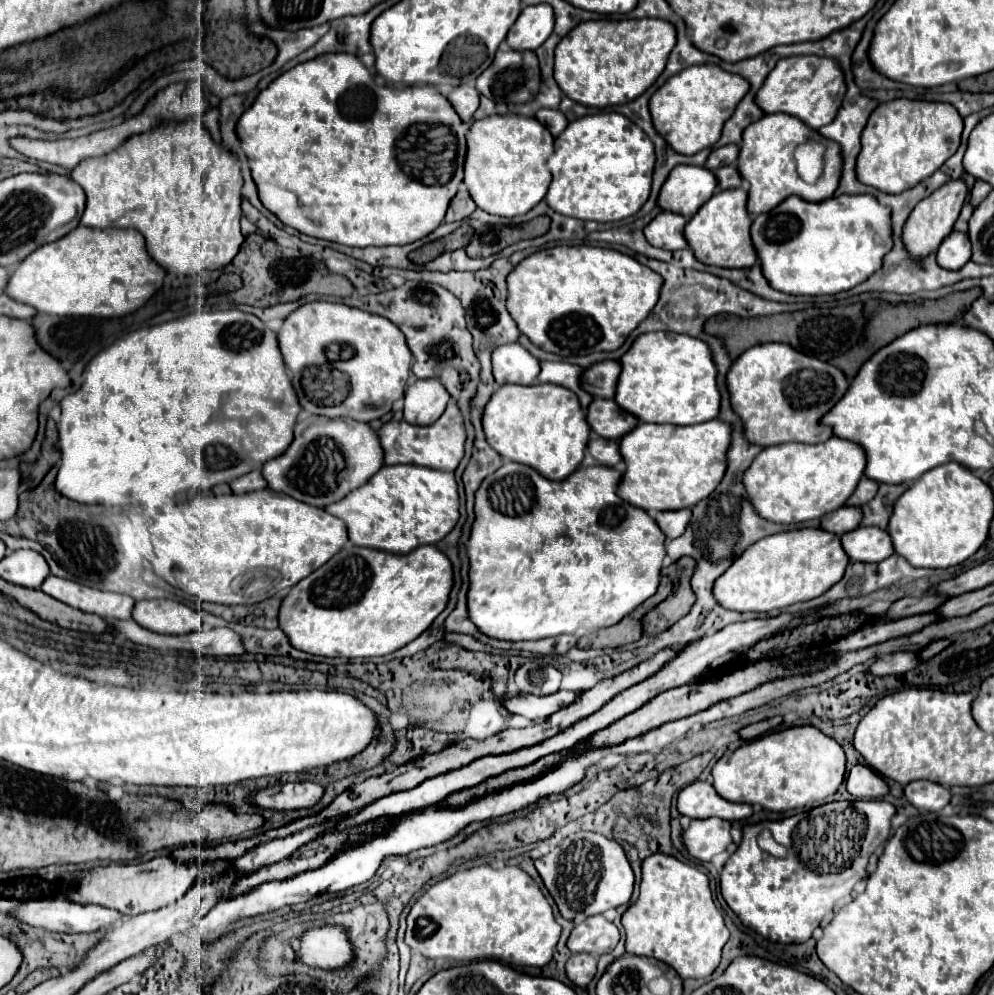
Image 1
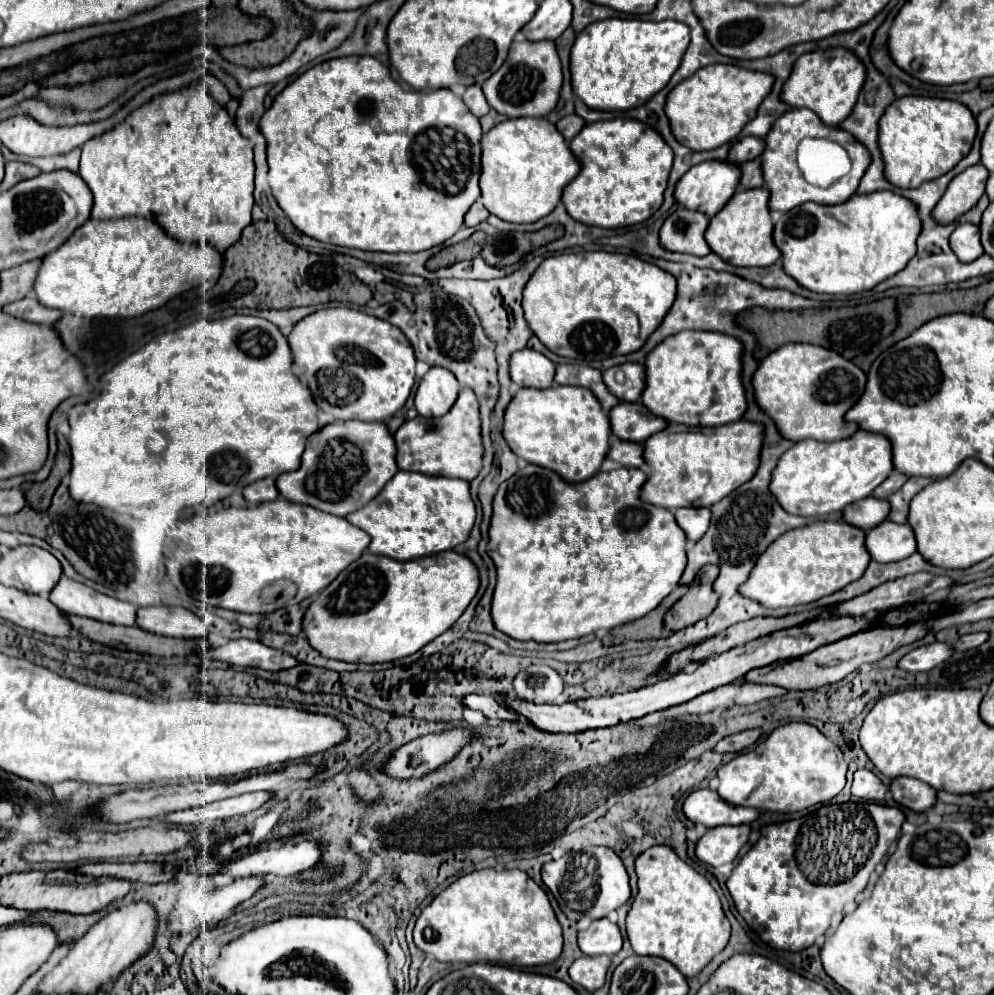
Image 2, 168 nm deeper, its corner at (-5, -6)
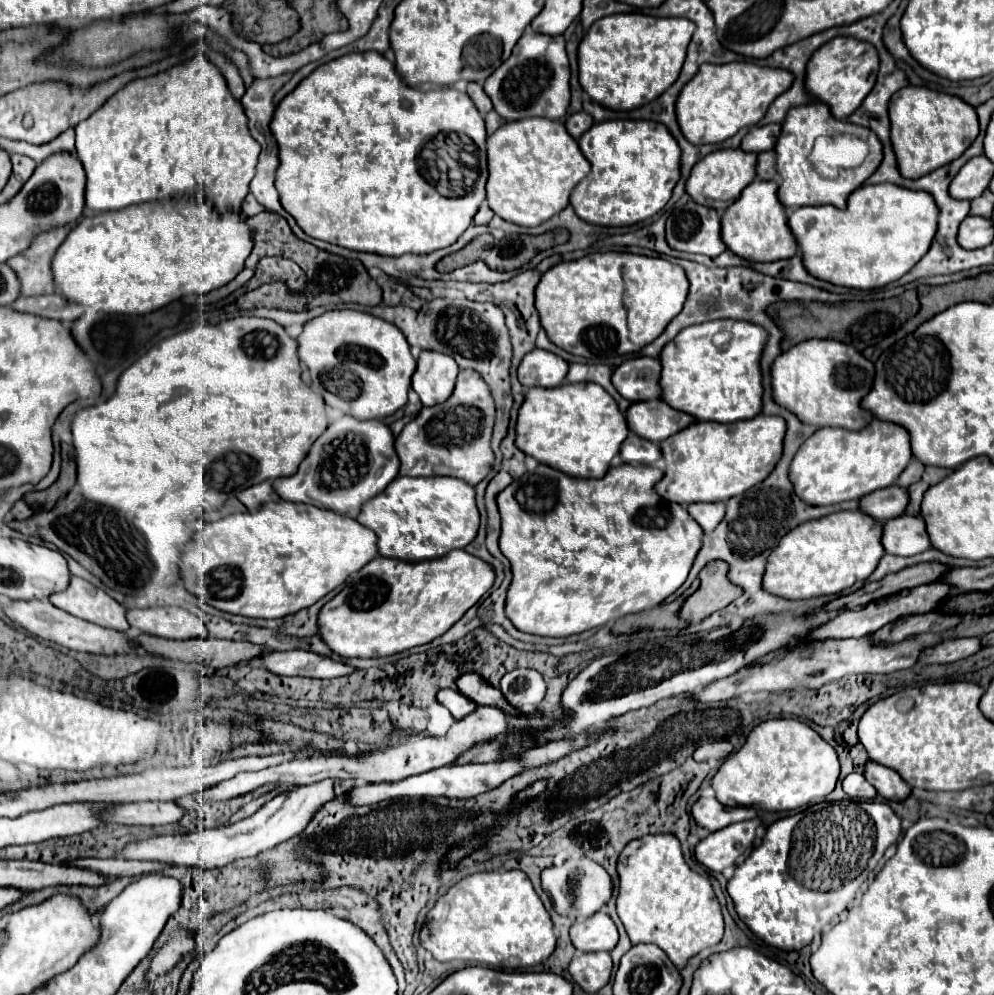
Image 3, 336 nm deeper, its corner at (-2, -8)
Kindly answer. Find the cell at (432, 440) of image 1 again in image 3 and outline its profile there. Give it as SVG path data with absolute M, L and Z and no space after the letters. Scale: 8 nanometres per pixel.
M460 371L452 397L434 407L424 407L396 437L400 457L400 475L432 477L448 475L478 485L492 469L494 453L490 449L494 425L494 401L476 371Z

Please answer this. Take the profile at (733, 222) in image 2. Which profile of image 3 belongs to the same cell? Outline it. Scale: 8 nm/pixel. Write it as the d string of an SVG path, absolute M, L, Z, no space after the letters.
M750 183L744 187L734 205L730 205L722 215L722 243L734 255L758 263L758 261L780 261L790 259L796 253L794 237L786 227L784 207L778 203L778 185L776 183Z

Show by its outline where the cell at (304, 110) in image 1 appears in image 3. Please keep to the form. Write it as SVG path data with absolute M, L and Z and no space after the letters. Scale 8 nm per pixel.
M366 51L366 53L350 53L340 59L328 61L314 69L306 79L298 83L298 87L288 93L276 107L274 117L270 121L270 131L278 143L278 171L276 171L276 191L280 195L282 207L296 219L298 227L320 241L334 243L346 249L354 251L366 251L366 253L376 253L376 255L388 255L388 257L398 257L404 253L432 253L436 249L444 249L452 245L472 223L472 217L476 215L480 203L486 197L486 179L488 179L488 169L486 169L486 153L484 153L484 143L486 143L486 127L484 119L470 101L466 93L460 93L452 87L446 89L436 89L436 91L418 91L402 83L398 77L394 65L384 59L376 51Z

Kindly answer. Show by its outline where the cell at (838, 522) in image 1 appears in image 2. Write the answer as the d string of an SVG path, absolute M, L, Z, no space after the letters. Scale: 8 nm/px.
M865 497L843 509L843 521L851 523L855 527L861 527L863 531L869 531L875 525L883 523L887 519L889 511L891 511L891 505L887 499Z

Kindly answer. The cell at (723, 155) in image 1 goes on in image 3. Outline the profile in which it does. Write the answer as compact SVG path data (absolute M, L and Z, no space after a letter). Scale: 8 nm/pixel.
M762 125L762 127L752 127L750 133L742 139L740 149L750 151L750 153L762 153L770 151L774 147L774 139L778 137L780 125Z

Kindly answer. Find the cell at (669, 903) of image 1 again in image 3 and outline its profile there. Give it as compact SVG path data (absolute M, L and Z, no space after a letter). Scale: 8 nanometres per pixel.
M644 835L642 839L630 841L618 859L618 875L620 875L620 893L618 893L618 917L624 923L624 929L632 941L632 945L654 943L658 945L670 961L684 969L688 959L698 955L702 949L714 947L720 943L724 933L724 919L720 911L720 903L712 891L712 885L706 877L694 873L680 849L680 841L674 835Z

